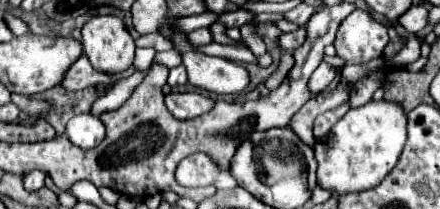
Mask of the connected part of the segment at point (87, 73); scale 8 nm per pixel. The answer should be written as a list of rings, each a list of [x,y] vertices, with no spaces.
[[[81,55],[81,57],[73,63],[73,67],[67,71],[67,75],[65,75],[65,79],[63,79],[61,85],[63,85],[67,91],[79,91],[79,89],[97,87],[97,85],[107,87],[107,85],[113,85],[113,83],[117,83],[117,81],[121,81],[121,79],[133,75],[133,71],[135,71],[135,67],[131,65],[127,73],[115,73],[115,75],[97,73],[97,69],[93,69],[93,67],[89,65],[89,59],[87,59],[85,55]]]

